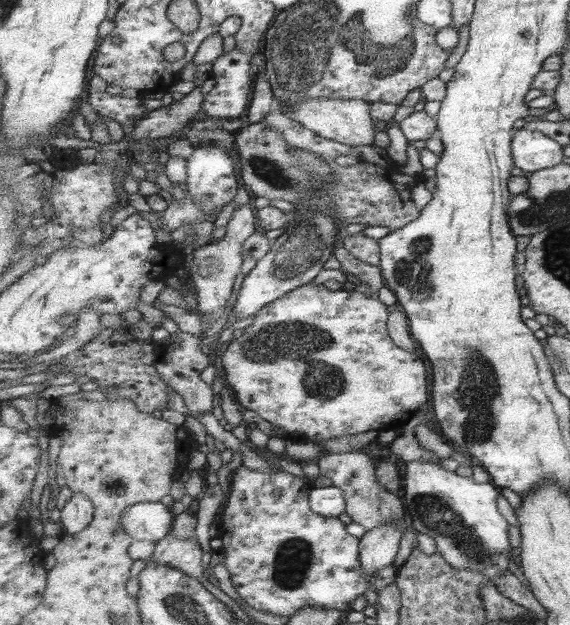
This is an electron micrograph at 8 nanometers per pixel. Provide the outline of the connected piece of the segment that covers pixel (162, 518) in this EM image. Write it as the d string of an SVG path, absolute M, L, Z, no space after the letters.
M143 502L127 507L121 525L135 540L153 541L158 545L172 533L174 519L175 515L167 505Z

